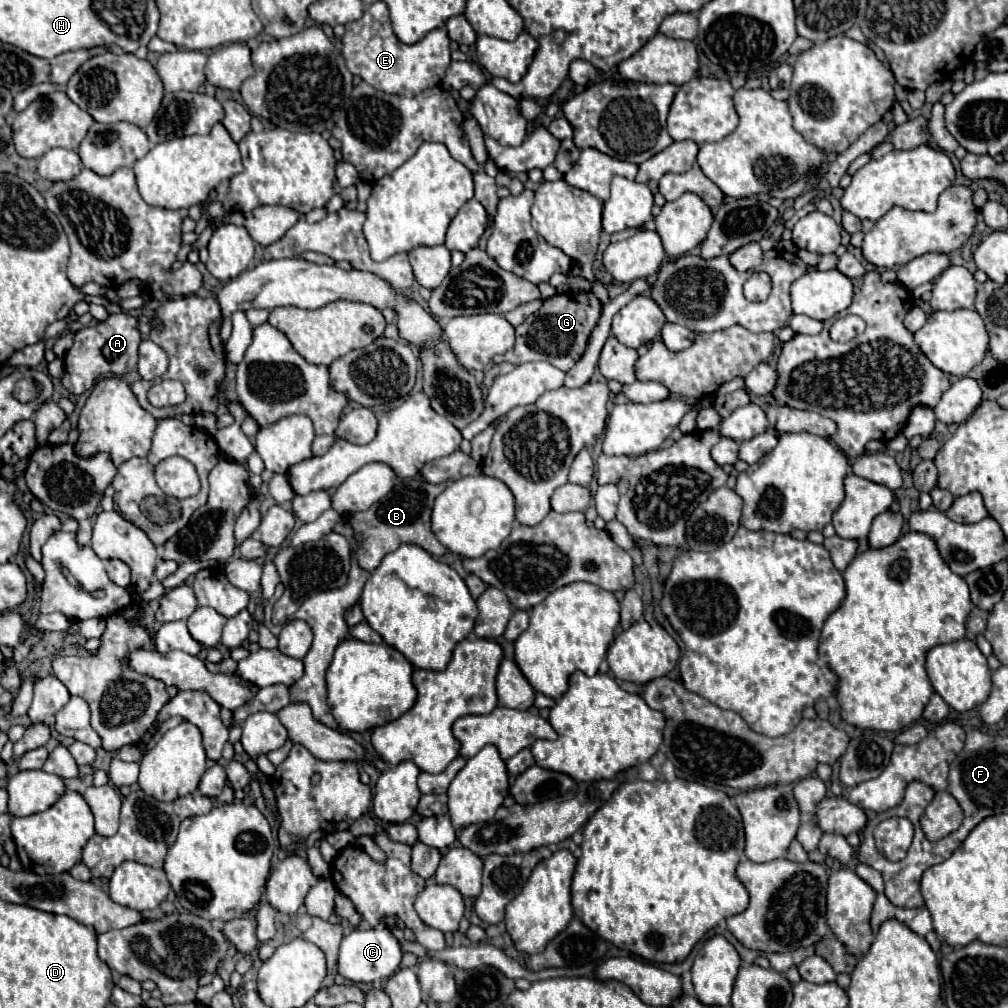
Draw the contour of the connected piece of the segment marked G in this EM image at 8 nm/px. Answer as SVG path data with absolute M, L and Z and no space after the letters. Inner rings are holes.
M592 291L588 293L558 293L556 297L550 297L544 301L542 309L534 315L526 317L522 325L516 327L516 345L514 349L506 351L504 355L496 355L494 363L510 361L510 363L526 363L526 361L550 361L560 371L568 371L574 367L574 363L582 357L586 349L586 341L590 337L590 331L598 323L602 303L596 299Z

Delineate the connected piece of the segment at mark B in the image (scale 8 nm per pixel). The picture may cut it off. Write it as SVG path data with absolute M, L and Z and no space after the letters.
M422 477L414 479L402 479L382 501L374 503L366 511L358 511L354 515L348 515L348 523L354 529L354 549L356 549L356 561L362 569L374 571L382 557L390 551L394 551L400 543L414 543L428 551L434 557L442 557L446 553L446 547L436 539L430 527L430 515L434 507L434 499L446 489L444 483L432 485L426 483Z

